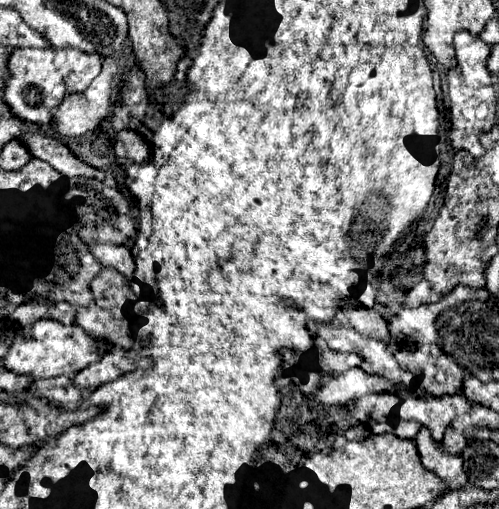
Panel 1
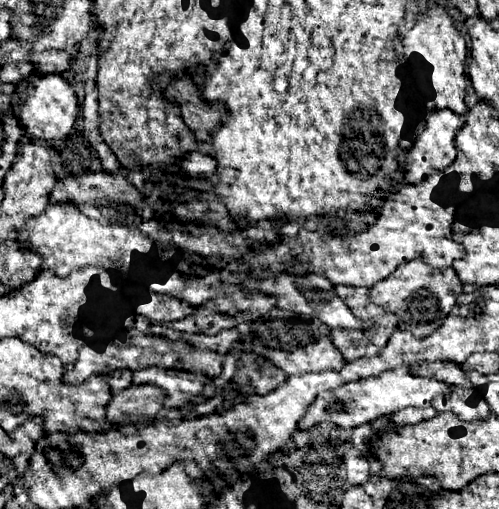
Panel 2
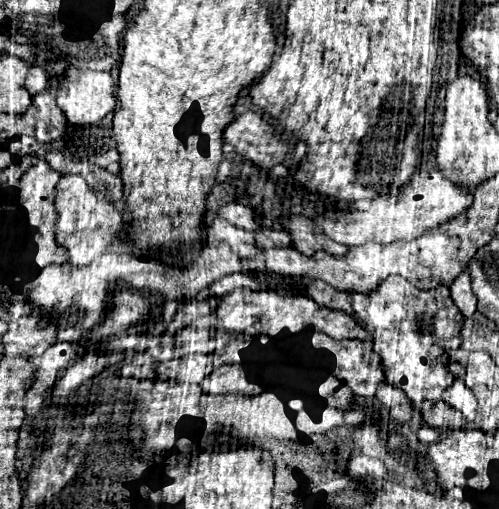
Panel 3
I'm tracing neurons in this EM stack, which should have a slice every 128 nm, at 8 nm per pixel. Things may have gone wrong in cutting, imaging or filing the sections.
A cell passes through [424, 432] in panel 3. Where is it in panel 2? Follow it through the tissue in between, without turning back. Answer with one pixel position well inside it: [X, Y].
[402, 417]

